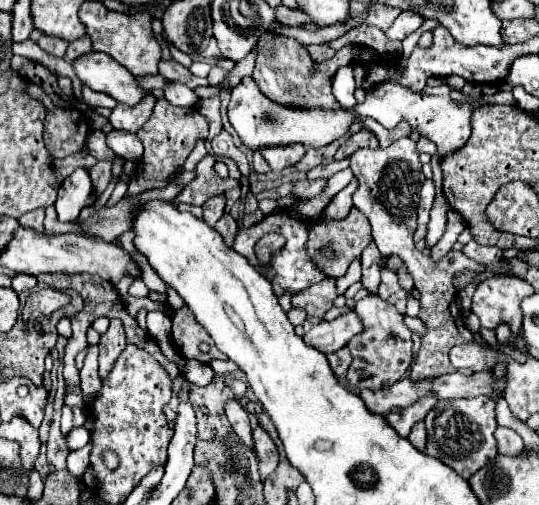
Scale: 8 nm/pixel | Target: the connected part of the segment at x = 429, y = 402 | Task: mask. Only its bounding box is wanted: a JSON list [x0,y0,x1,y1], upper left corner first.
[387,394,437,438]

